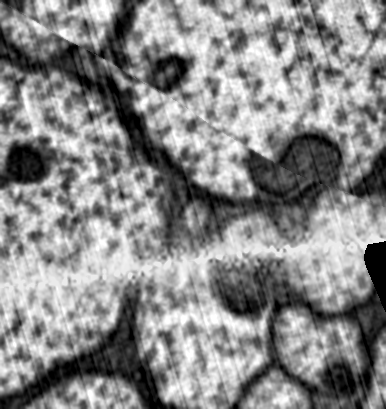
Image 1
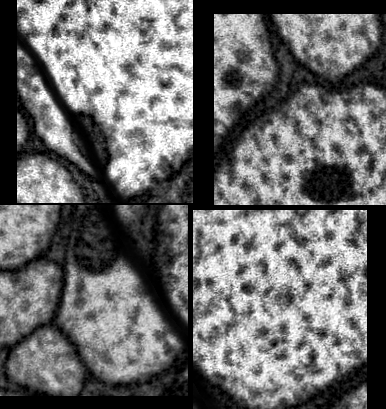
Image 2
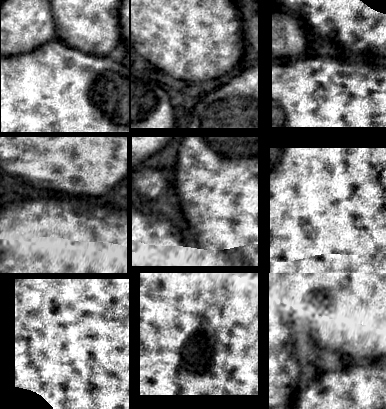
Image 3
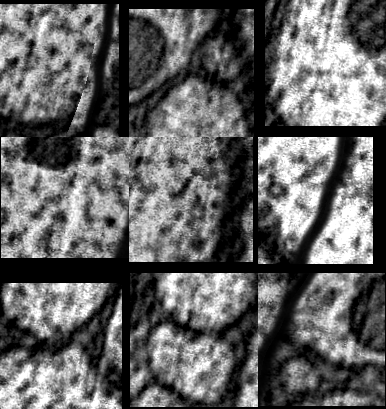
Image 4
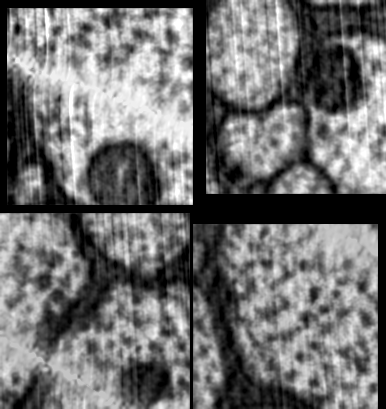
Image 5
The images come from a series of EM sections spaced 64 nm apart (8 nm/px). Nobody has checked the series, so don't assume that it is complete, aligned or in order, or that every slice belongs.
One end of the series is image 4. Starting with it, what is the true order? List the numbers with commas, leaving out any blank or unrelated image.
4, 5, 2, 3, 1

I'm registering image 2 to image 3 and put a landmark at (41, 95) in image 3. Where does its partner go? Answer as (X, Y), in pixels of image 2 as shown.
(115, 313)

